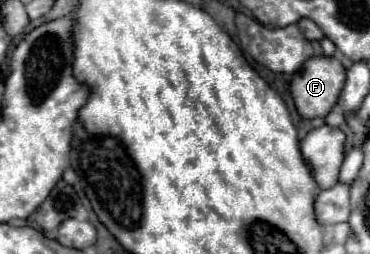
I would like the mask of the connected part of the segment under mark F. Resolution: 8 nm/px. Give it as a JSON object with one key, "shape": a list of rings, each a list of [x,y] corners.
{"shape":[[[312,56],[294,74],[290,94],[302,118],[326,118],[344,86],[346,70],[332,56]]]}

